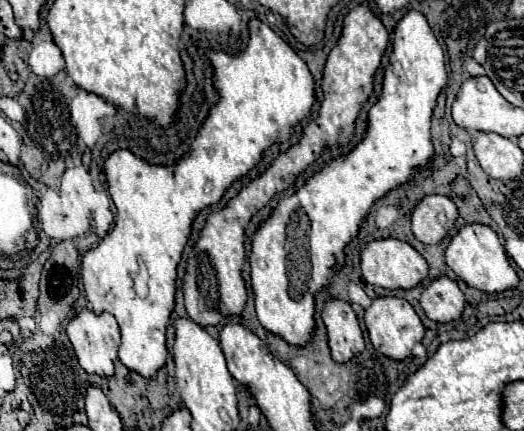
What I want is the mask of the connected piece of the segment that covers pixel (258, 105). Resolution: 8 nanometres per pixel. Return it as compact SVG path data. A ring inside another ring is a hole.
M249 20L247 28L249 28L249 42L241 52L231 54L225 50L205 50L205 56L213 66L213 86L219 92L219 100L217 104L211 106L189 150L175 164L171 166L149 164L141 156L133 154L129 148L119 148L105 158L107 188L117 206L115 228L99 242L99 246L91 248L83 256L81 278L83 278L85 294L91 308L97 314L111 312L117 318L117 324L121 330L119 360L127 368L139 372L145 378L153 378L167 358L165 330L175 304L177 264L181 260L183 246L187 244L193 218L201 208L219 202L223 192L231 186L231 182L237 180L239 176L245 176L261 160L265 148L269 148L273 142L287 140L291 134L291 128L299 120L309 116L311 106L315 102L315 92L313 92L315 82L305 60L283 38L279 38L265 22ZM137 256L141 256L149 272L149 294L145 298L139 298L133 290L131 274L137 272L139 268Z

